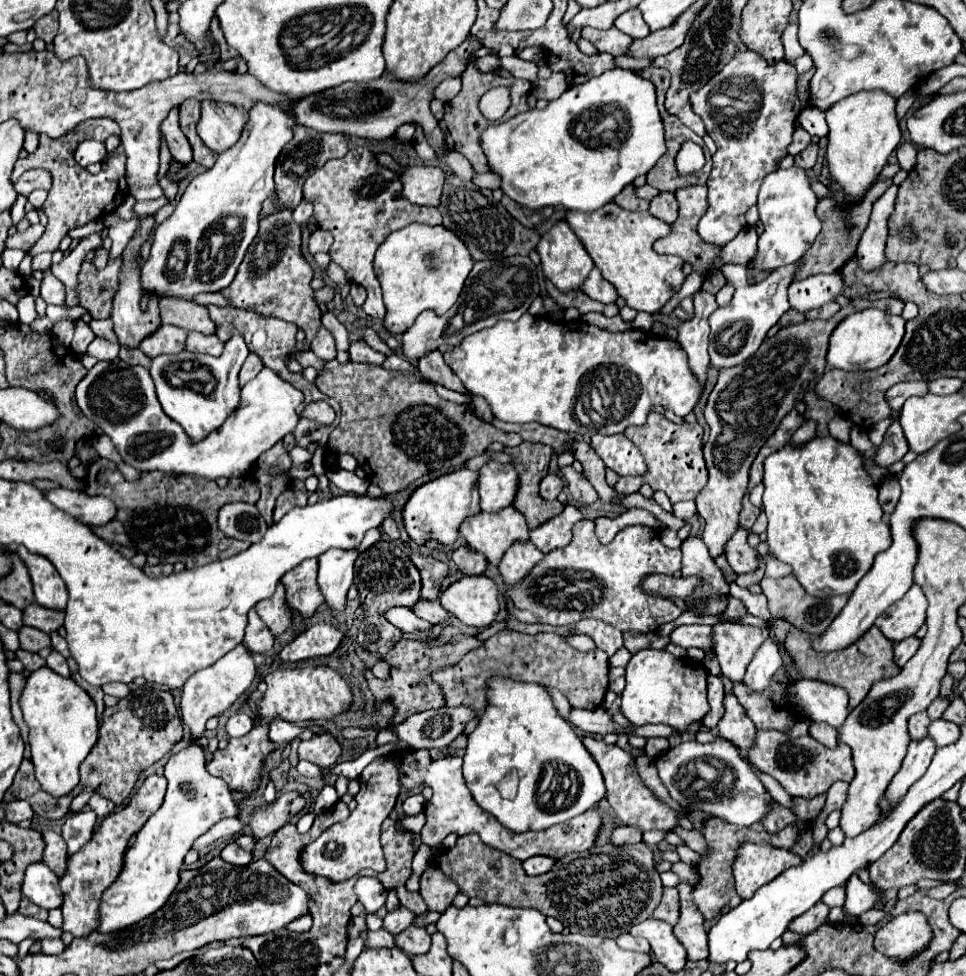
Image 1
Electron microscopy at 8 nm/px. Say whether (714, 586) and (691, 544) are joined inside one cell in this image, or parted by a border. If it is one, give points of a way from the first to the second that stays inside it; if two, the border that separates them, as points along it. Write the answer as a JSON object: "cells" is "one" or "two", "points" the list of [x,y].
{"cells":"one","points":[[706,566]]}

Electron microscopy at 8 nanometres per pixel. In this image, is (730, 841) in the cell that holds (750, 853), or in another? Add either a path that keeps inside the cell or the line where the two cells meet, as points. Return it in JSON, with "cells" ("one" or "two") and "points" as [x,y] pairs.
{"cells":"two","points":[[734,877],[732,865],[734,864],[737,850],[744,843],[772,844],[777,848],[790,850]]}

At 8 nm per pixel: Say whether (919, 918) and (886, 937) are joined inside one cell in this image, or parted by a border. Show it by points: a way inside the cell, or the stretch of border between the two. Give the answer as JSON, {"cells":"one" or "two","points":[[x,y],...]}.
{"cells":"one","points":[[902,931]]}

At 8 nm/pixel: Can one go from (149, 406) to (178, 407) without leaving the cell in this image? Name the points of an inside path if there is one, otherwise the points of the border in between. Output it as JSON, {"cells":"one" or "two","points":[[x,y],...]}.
{"cells":"two","points":[[149,369],[163,412],[171,420],[180,424],[185,434],[192,440],[192,443],[196,443]]}

